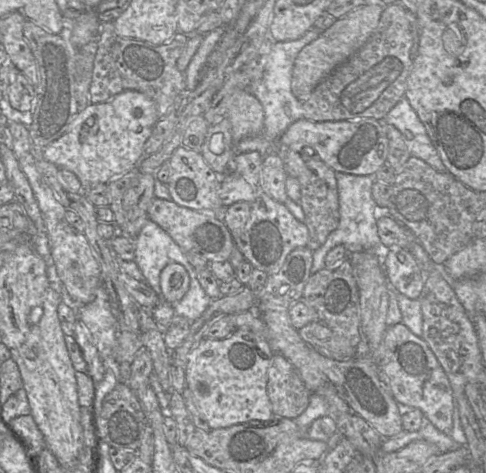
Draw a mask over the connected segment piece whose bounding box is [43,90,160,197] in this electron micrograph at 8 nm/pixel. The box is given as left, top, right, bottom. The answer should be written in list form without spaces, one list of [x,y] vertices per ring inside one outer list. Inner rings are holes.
[[[126,90],[107,102],[89,104],[59,139],[46,146],[43,156],[58,168],[73,172],[83,188],[77,194],[86,197],[88,187],[107,185],[138,166],[144,156],[144,144],[159,119],[156,104],[149,96]]]

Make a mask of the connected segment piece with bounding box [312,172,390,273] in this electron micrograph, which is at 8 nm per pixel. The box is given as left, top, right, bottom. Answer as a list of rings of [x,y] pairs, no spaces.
[[[336,172],[336,180],[339,195],[340,221],[338,227],[327,237],[324,244],[312,253],[312,272],[318,272],[325,268],[326,254],[337,245],[359,245],[363,250],[374,252],[380,263],[389,252],[381,242],[378,234],[377,219],[381,215],[390,215],[387,208],[379,207],[372,196],[374,177],[370,175],[355,175],[350,173]]]

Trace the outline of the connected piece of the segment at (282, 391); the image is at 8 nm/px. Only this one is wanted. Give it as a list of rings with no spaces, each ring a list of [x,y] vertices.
[[[274,353],[267,372],[267,394],[274,415],[295,420],[309,404],[311,393],[295,367]]]

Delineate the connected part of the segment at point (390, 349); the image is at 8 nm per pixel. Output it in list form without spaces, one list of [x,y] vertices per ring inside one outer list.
[[[403,323],[388,327],[383,336],[380,370],[398,404],[420,410],[435,428],[450,435],[455,409],[450,381],[428,344]]]

